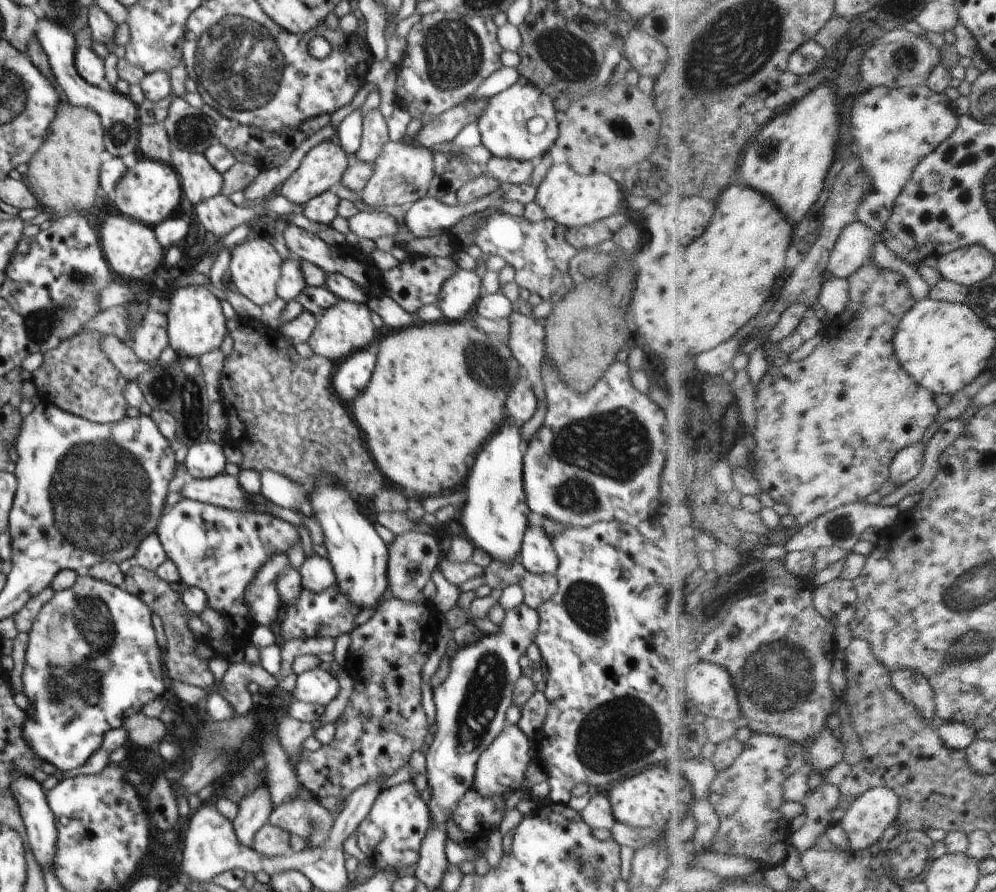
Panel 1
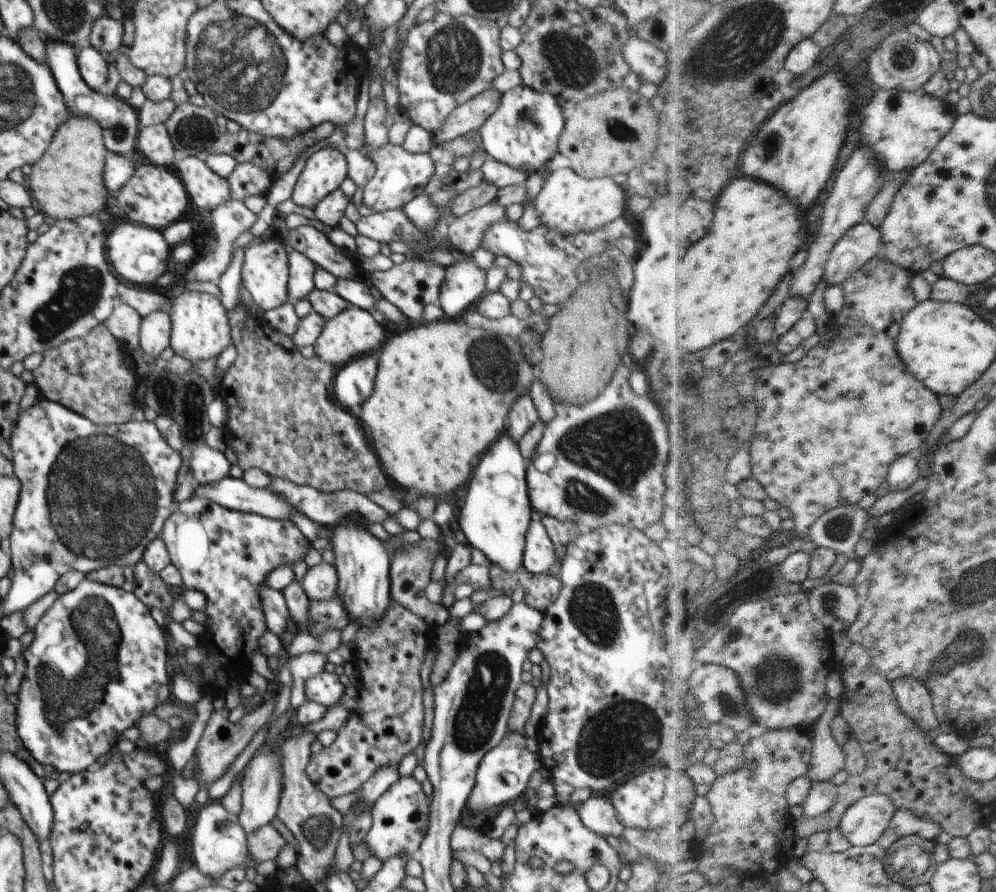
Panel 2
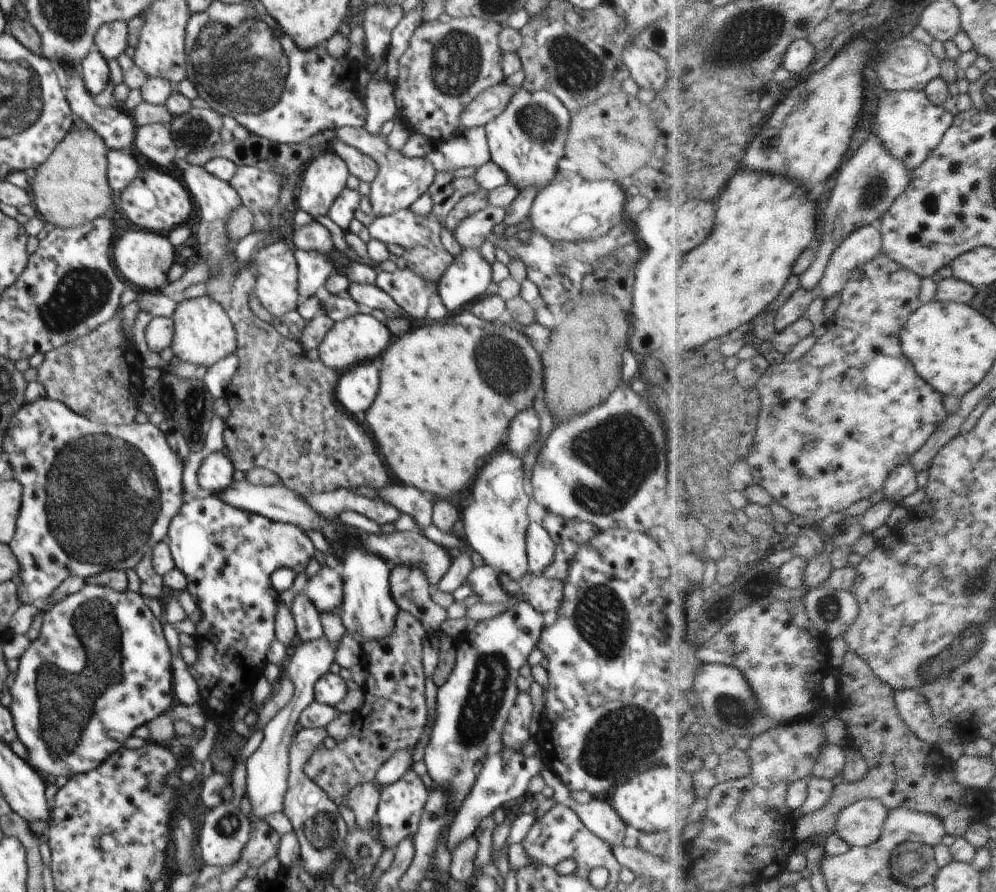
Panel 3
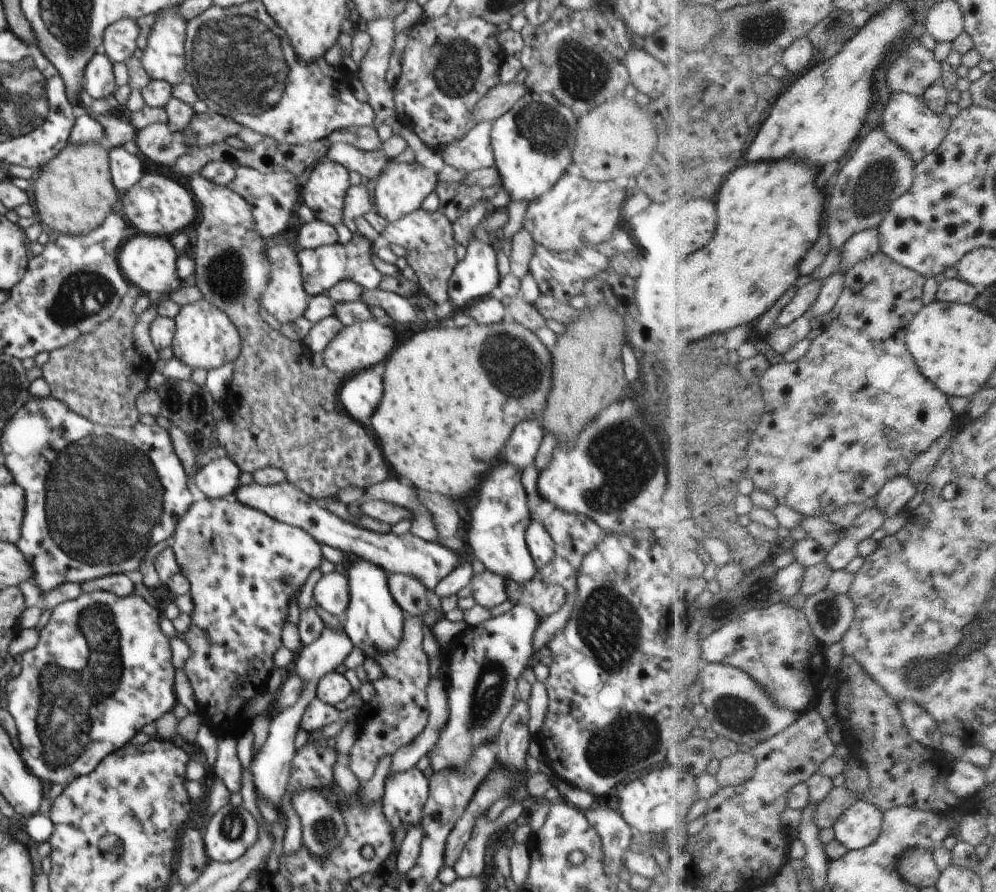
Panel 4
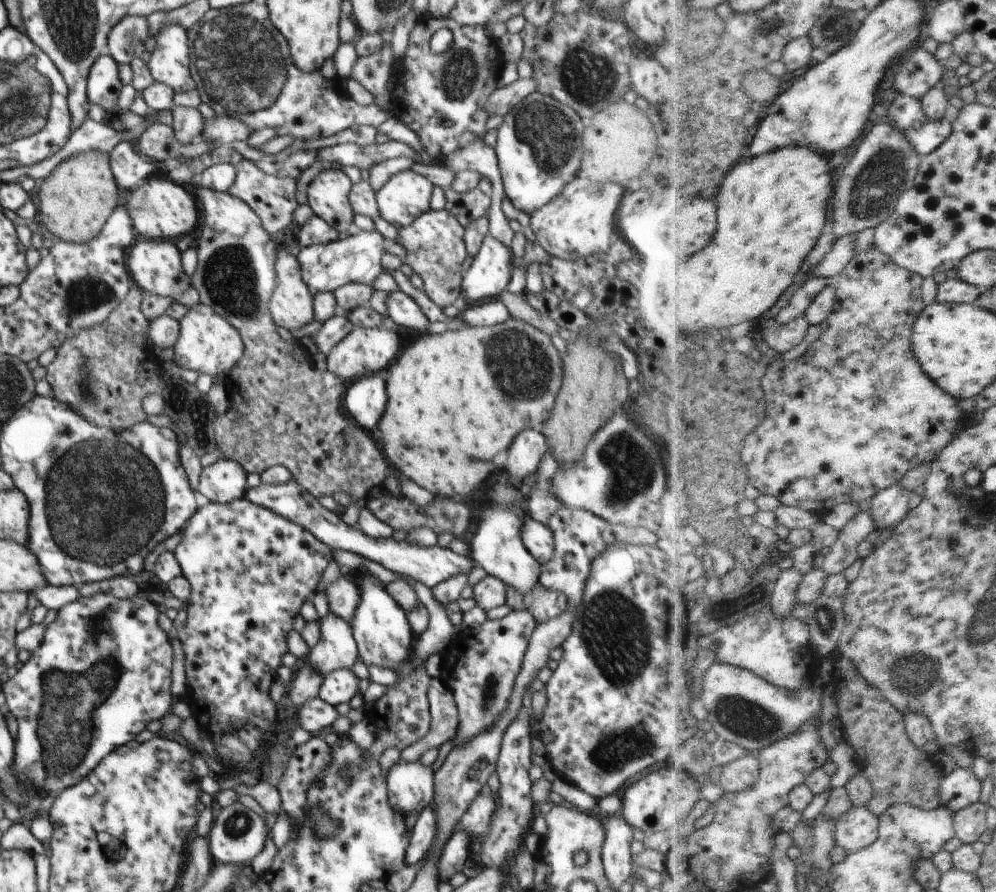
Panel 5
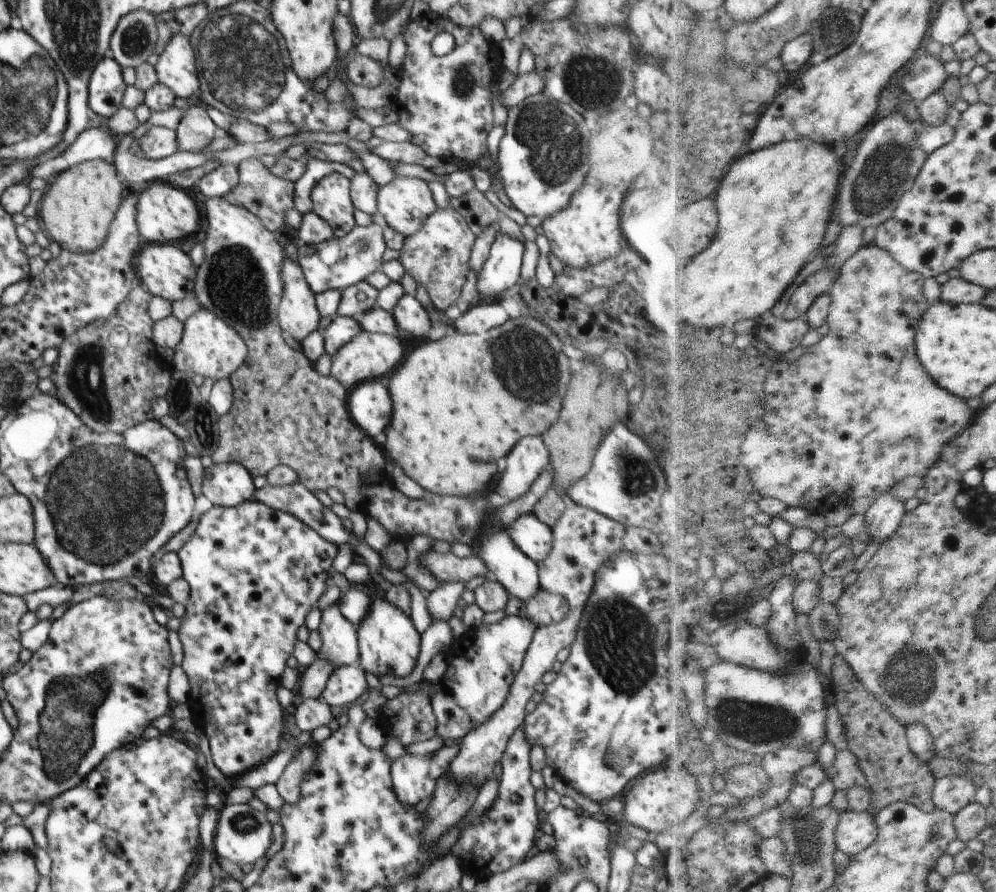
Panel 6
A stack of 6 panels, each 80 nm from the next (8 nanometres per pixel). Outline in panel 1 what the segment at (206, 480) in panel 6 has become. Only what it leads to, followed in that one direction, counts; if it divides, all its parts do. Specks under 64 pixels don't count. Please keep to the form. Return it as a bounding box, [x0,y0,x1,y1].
[184,441,226,479]

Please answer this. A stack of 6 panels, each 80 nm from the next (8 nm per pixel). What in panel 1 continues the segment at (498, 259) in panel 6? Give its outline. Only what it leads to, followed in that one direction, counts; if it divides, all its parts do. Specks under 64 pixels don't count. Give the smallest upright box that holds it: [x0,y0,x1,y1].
[436,269,481,321]

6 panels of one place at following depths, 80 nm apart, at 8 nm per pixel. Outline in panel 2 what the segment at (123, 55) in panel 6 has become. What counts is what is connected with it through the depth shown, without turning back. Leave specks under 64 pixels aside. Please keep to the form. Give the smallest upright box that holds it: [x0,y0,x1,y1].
[90,17,124,54]

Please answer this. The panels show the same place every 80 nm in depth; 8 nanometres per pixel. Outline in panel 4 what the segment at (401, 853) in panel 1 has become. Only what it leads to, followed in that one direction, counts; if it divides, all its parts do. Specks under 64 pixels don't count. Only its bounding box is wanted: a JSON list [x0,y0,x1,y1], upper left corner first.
[383,767,429,830]

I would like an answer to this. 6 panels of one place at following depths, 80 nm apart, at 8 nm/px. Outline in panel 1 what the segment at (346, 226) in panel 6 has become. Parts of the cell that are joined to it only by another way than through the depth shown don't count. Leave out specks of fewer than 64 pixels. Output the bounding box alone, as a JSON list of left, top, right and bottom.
[281,140,348,205]

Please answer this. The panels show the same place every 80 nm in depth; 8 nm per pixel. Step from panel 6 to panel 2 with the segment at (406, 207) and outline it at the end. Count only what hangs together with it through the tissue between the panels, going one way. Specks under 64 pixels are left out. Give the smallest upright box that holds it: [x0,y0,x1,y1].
[363,142,436,213]

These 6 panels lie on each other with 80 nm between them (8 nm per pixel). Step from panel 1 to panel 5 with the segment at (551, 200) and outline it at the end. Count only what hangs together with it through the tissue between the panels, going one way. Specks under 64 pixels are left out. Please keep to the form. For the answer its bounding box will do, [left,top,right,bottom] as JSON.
[530,176,623,261]

